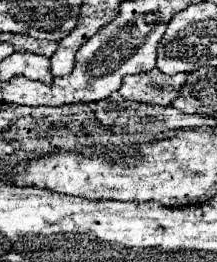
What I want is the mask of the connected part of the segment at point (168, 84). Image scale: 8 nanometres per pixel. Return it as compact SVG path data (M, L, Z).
M156 67L148 73L138 73L138 75L128 75L120 87L120 95L130 101L146 101L152 105L170 105L174 101L174 95L180 95L180 89L184 87L186 75L176 75L176 77L166 77L160 73Z

